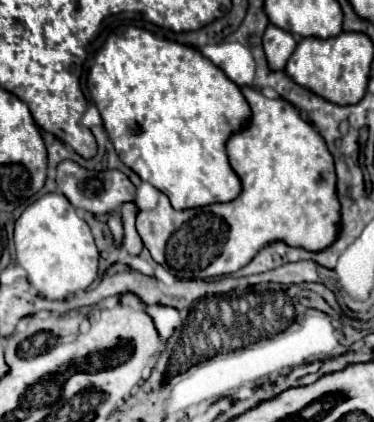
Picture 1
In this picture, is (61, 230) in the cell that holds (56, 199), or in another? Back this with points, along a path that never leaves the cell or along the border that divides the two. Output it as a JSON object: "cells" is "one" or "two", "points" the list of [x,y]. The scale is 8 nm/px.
{"cells":"one","points":[[47,203],[58,226]]}

